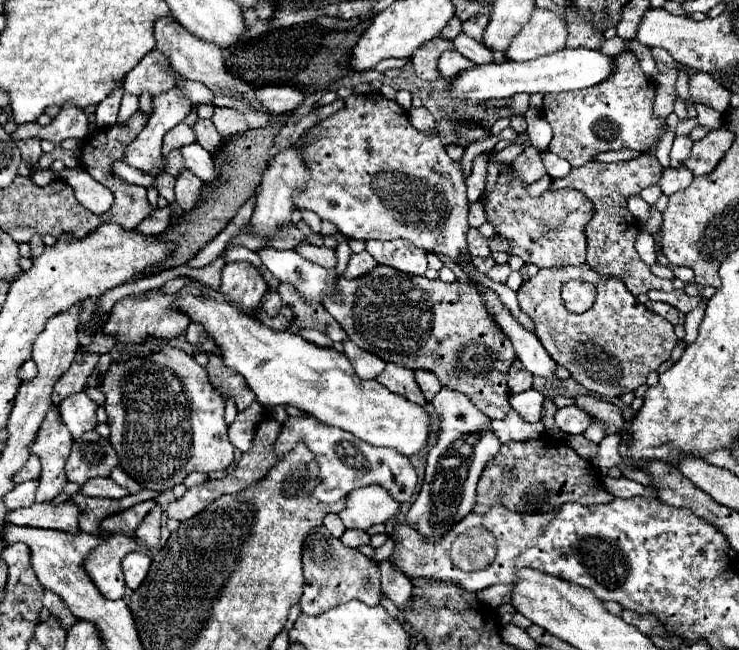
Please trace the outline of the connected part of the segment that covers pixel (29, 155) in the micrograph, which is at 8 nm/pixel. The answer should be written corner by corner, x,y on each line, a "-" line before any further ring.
41,139
17,141
17,147
21,149
21,157
23,157
25,163
37,165
37,161
39,161
39,157
41,157

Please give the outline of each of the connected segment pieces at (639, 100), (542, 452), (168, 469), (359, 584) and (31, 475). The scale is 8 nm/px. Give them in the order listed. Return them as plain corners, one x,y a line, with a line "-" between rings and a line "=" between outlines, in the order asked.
621,53
617,59
617,71
609,81
599,83
587,91
579,93
549,93
545,95
543,115
553,127
553,141
549,151
567,159
573,167
589,163
595,155
611,149
651,149
661,131
665,129
665,119
655,117
655,85
647,79
639,67
633,53
=
543,437
533,441
511,441
501,445
497,459
487,463
479,485
477,485
477,501
473,511
485,513
497,503
515,509
515,511
551,511
567,501
577,501
583,505
611,503
615,497
605,491
601,483
601,475
597,469
581,459
569,445
559,439
=
163,347
159,353
129,359
125,363
113,363
103,375
99,387
107,401
107,423
111,427
109,441
119,455
121,467
131,475
141,487
153,491
167,491
183,483
185,477
193,471
213,473
225,471
233,463
233,445
227,437
227,423
223,419
225,401
217,391
213,391
205,367
201,367
191,355
175,347
=
315,527
303,549
303,573
305,573
305,597
299,601
305,615
321,615
345,601
359,599
369,607
379,605
381,601
381,583
379,567
361,555
357,549
345,547
335,539
325,527
=
31,455
25,463
25,467
21,469
21,473
15,475
15,483
23,483
23,481
29,481
29,479
37,479
39,477
39,471
41,471
41,463
37,459
37,455

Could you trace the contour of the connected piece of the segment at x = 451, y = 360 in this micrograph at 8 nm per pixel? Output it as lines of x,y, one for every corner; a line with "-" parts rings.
377,265
373,271
357,277
357,279
345,279
339,277
335,297
325,297
323,307
331,313
331,317
343,327
343,331
349,335
349,339
381,357
383,361
401,363
401,367
407,369
429,369
435,373
443,387
461,391
469,397
473,397
473,403
489,415
491,419
505,419
509,405
509,387
507,387
507,371
511,363
517,359
517,353
509,341
509,337
501,331
501,327
495,323
495,319
485,309
485,303
481,299
481,291
473,283
443,283
439,279
431,281
425,277
409,275
403,271
397,271
393,267

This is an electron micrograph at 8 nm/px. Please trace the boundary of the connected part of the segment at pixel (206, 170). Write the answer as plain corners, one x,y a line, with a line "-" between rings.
193,143
193,145
189,145
189,147
183,147
181,153
183,153
185,163
187,163
187,169
189,169
191,173
195,173
195,175
197,175
199,179
203,179
205,183
215,183
215,181
217,181
219,171
215,169
211,155
209,155
199,143

